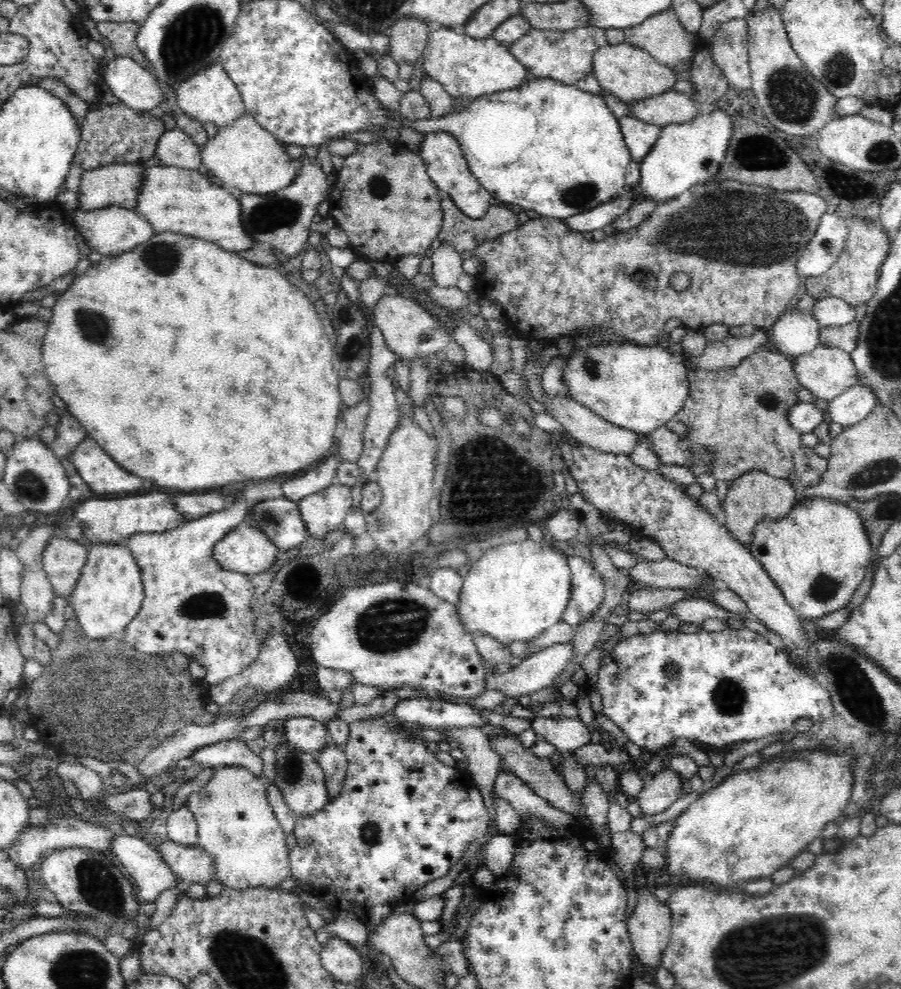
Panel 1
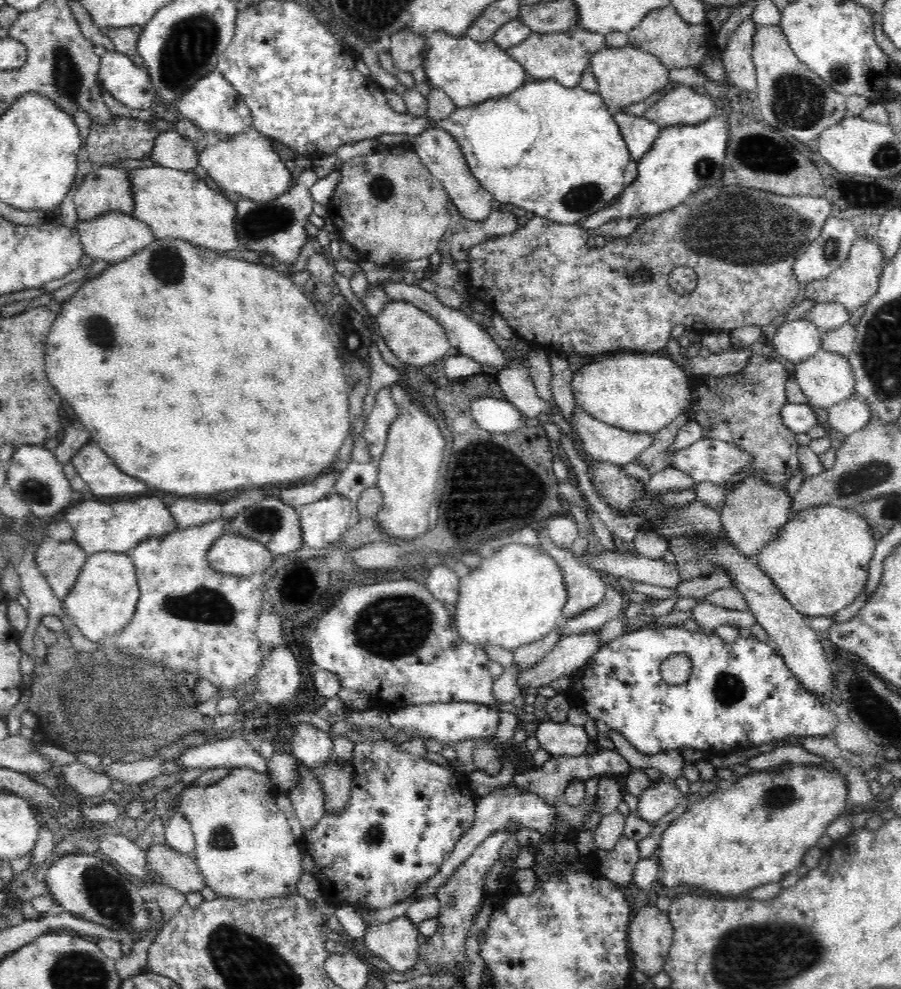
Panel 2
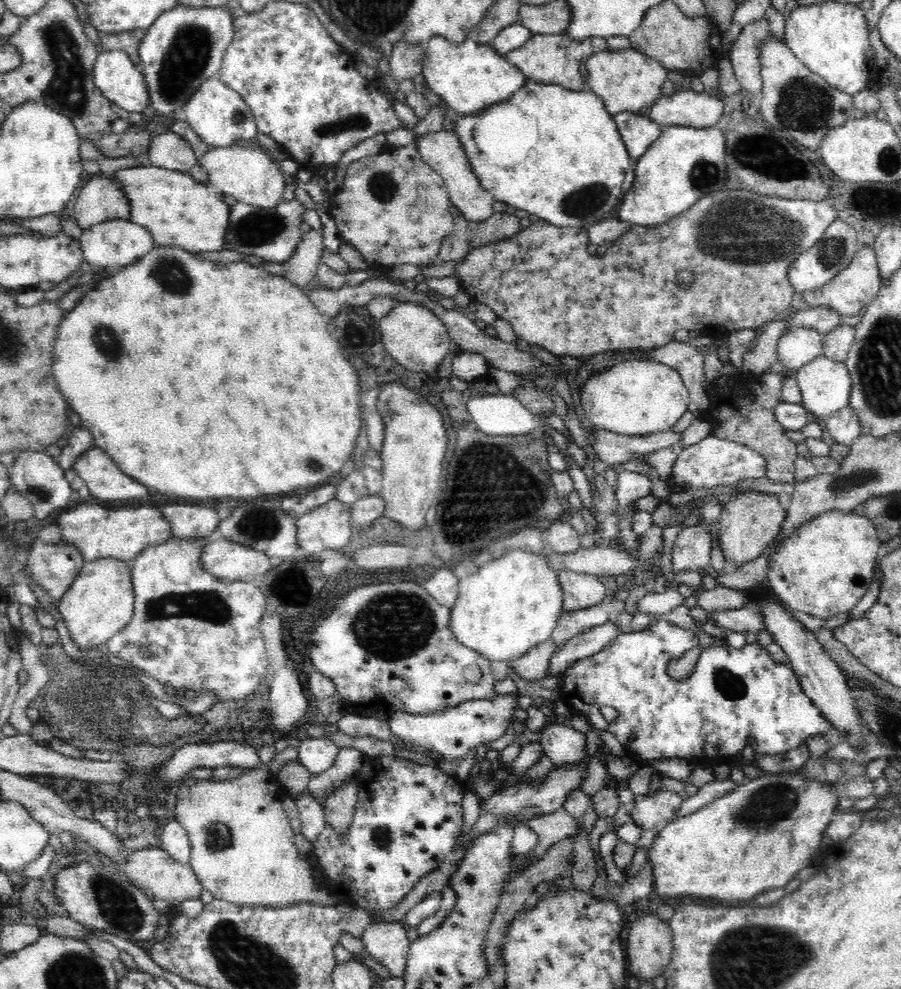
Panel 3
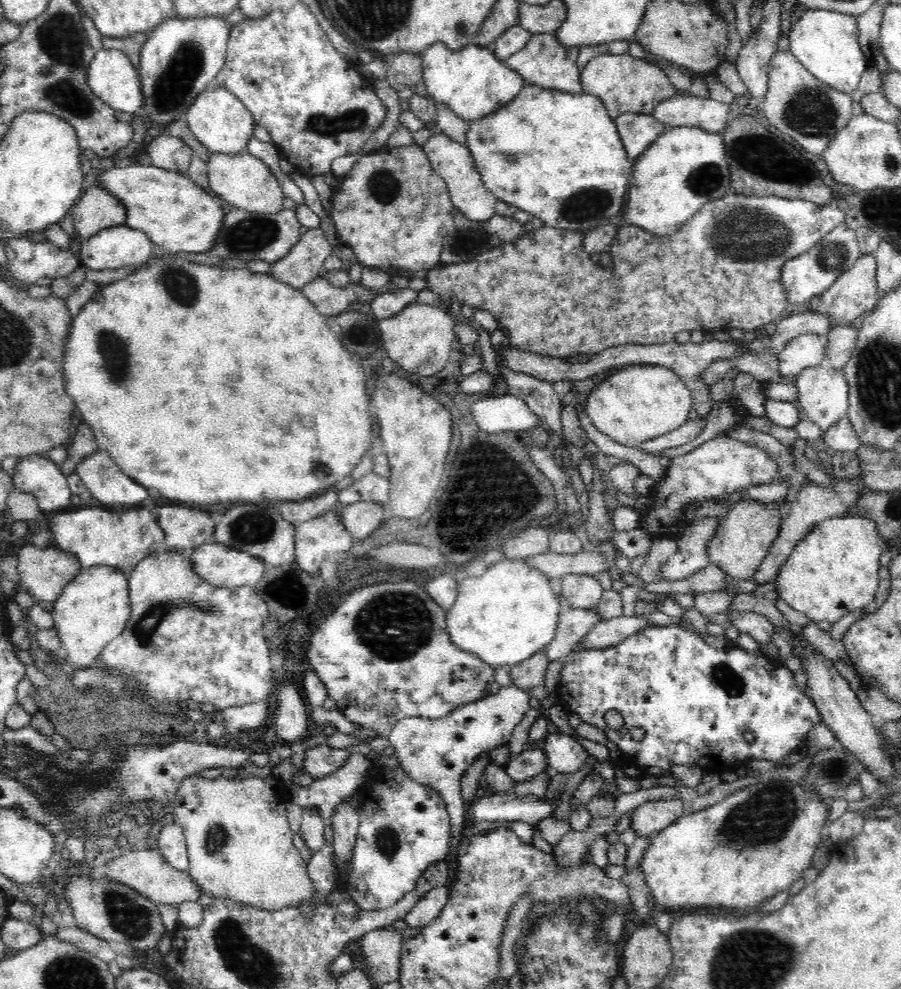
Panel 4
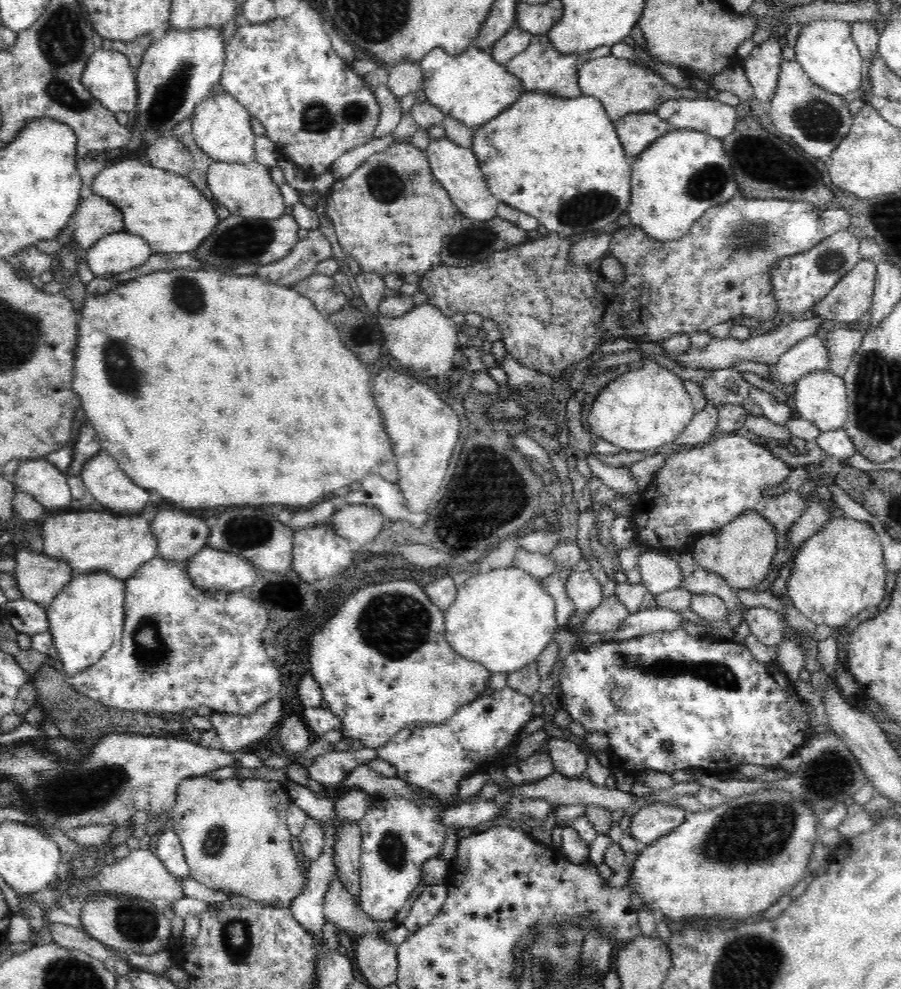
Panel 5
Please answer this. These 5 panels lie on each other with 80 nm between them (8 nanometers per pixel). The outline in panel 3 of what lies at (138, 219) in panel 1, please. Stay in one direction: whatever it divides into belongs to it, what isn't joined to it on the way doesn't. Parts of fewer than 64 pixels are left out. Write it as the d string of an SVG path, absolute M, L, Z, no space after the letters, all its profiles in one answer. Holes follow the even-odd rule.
M119 218L108 220L108 222L104 220L104 222L88 228L88 230L82 230L81 238L78 241L81 244L83 261L86 261L95 269L107 267L115 270L132 265L138 261L138 258L147 256L154 246L150 231L139 224Z

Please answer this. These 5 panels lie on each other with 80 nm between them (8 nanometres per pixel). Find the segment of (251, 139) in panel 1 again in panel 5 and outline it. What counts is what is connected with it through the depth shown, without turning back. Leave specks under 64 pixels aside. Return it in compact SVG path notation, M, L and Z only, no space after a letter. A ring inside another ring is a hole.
M212 162L208 169L207 182L207 194L215 203L224 205L234 216L278 220L284 215L282 192L272 181L269 168L258 162L250 164Z

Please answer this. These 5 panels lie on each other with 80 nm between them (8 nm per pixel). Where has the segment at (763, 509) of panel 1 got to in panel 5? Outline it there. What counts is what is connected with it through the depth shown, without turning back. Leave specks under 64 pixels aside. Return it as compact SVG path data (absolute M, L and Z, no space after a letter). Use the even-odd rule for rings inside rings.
M746 510L730 524L717 529L713 535L697 539L692 550L695 564L706 572L715 572L725 580L728 587L738 590L750 590L762 582L770 572L772 556L778 550L775 528L755 510Z

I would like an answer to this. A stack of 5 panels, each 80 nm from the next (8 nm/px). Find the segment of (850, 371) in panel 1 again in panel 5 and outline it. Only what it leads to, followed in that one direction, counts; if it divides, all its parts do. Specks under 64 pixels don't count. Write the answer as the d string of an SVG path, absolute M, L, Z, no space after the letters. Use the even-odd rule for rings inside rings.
M828 369L810 372L794 385L796 415L815 424L821 432L838 430L847 419L845 380Z

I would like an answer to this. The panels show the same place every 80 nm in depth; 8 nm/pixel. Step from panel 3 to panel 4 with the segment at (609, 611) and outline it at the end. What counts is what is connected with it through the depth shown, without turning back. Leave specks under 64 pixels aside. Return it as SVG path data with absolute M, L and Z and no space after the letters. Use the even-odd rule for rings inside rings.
M561 597L557 632L555 638L545 647L546 657L550 659L550 663L563 661L572 648L580 643L598 623L600 623L600 615L596 613L596 608L589 610L571 608Z

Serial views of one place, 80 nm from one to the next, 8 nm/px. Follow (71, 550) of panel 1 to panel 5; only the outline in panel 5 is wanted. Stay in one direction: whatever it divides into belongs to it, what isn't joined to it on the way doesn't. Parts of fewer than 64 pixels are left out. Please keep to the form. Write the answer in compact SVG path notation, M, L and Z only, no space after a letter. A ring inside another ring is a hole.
M28 547L18 550L15 559L14 576L22 597L40 606L50 605L64 585L74 578L67 562L50 558L43 551L32 552Z

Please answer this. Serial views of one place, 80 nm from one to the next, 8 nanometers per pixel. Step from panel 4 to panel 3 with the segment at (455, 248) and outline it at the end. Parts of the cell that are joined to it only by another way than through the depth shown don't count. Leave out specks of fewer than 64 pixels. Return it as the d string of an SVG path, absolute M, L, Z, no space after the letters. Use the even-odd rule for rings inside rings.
M450 206L454 228L444 237L439 258L444 262L461 262L472 250L512 238L520 232L520 219L508 212L494 212L484 221L470 221L456 206Z

